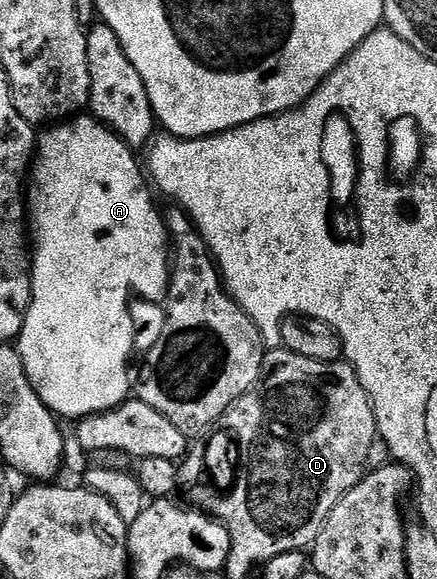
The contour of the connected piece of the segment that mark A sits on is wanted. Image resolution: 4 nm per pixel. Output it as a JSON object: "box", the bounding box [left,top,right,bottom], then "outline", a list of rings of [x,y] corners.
{"box":[16,116,172,420],"outline":[[[75,116],[61,124],[43,129],[36,138],[36,153],[32,159],[32,177],[28,182],[28,234],[32,239],[32,269],[30,271],[30,306],[22,333],[16,339],[18,355],[26,369],[32,388],[40,396],[42,403],[59,419],[81,420],[93,414],[103,414],[105,410],[115,410],[132,394],[132,374],[130,378],[130,353],[134,350],[134,322],[130,319],[130,293],[135,290],[142,298],[158,302],[167,297],[170,289],[172,269],[172,239],[166,228],[163,211],[158,211],[154,198],[150,195],[144,166],[138,163],[135,151],[119,138],[109,126],[103,126],[93,116]]]}

